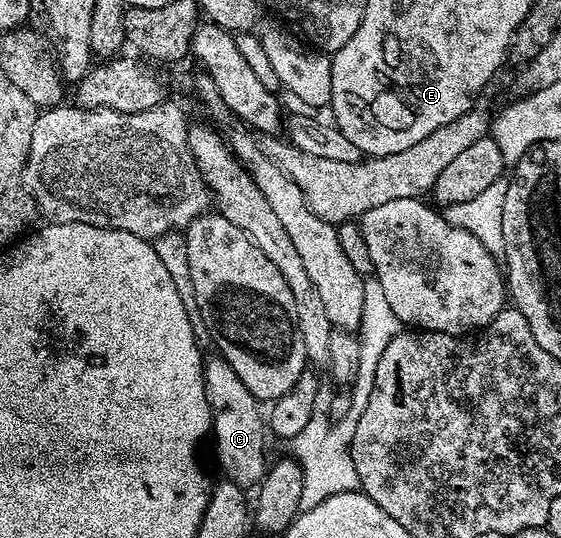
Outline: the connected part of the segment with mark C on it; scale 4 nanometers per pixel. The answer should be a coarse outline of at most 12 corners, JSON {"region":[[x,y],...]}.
{"region":[[225,358],[204,391],[222,474],[254,488],[269,466],[260,402]]}

